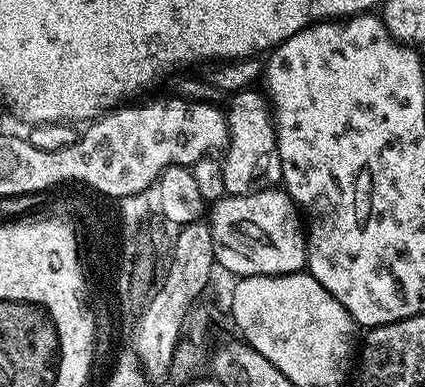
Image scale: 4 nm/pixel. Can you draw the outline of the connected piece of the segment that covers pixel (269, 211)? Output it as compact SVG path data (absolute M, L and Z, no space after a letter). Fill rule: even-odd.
M282 187L259 189L256 193L232 197L220 196L220 201L211 209L209 224L215 248L218 268L236 273L236 278L250 279L253 276L285 276L298 273L307 264L307 238L305 221L295 200Z

